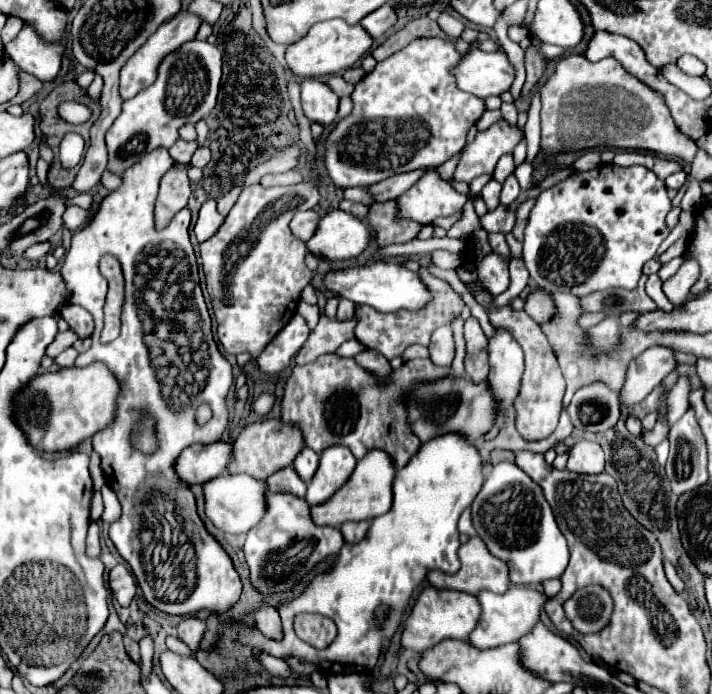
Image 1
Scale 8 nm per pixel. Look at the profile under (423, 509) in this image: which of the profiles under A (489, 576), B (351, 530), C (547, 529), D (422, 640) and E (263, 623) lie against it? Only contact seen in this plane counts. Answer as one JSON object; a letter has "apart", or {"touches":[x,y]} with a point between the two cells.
{"A":{"touches":[444,570]},"B":{"touches":[362,538]},"C":{"touches":[479,491]},"D":{"touches":[402,619]},"E":{"touches":[270,638]}}

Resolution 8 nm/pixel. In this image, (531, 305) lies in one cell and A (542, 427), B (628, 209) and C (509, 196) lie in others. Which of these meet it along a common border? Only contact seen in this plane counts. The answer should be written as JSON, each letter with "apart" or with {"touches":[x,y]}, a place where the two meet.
{"A":{"touches":[531,317]},"B":{"touches":[542,289]},"C":"apart"}

